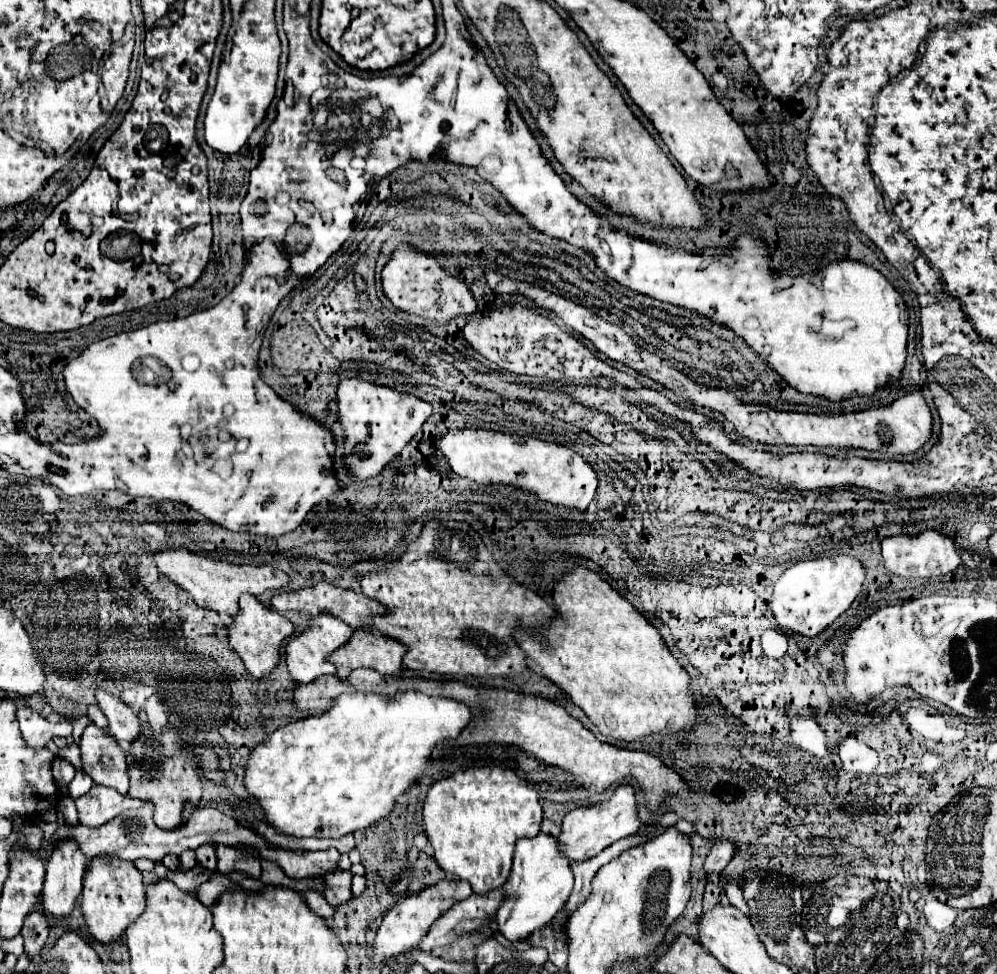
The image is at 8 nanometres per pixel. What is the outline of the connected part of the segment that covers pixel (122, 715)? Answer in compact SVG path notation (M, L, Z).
M97 688L95 698L97 698L97 706L109 720L109 732L115 736L115 740L119 744L121 742L131 744L141 732L137 714L119 696L113 696L103 688Z

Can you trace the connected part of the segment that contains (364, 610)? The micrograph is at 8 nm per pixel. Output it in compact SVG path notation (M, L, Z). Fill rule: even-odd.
M319 582L315 586L307 586L307 588L293 590L293 592L279 592L271 598L271 606L277 612L287 612L287 610L297 610L297 612L307 612L307 614L331 612L333 616L337 616L345 624L355 626L355 628L363 628L363 630L369 630L369 616L385 612L385 608L377 600L367 598L363 592L357 592L353 588L341 588L341 586L329 584L329 582Z

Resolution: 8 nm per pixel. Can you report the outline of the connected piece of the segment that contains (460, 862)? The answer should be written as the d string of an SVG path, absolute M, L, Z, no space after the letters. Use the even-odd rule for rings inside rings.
M477 766L459 770L449 778L435 782L423 804L423 826L425 834L433 846L433 856L437 864L455 874L461 880L467 880L473 886L473 892L485 894L489 890L501 888L511 872L511 858L515 852L515 842L519 838L533 838L541 830L543 810L539 804L539 794L513 770L501 766Z

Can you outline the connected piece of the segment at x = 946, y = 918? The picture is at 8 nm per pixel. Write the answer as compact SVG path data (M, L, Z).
M929 896L927 904L923 908L923 914L925 914L929 926L933 926L935 930L943 932L943 930L947 930L955 922L959 910L949 906L949 904L945 904L945 902L941 902L941 900L937 900L935 896Z

